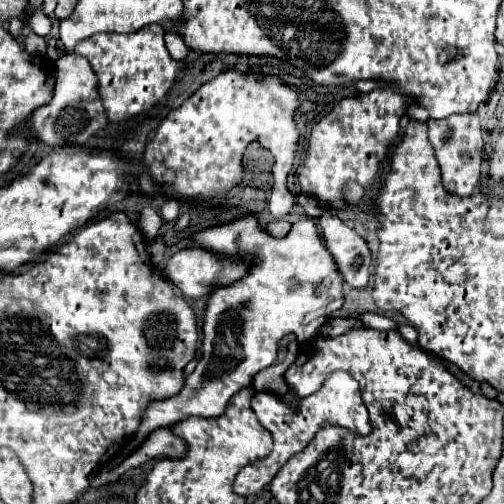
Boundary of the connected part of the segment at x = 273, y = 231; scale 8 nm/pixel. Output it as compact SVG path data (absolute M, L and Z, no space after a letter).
M274 219L268 223L266 231L272 235L272 237L286 237L288 231L290 231L290 223L286 219Z

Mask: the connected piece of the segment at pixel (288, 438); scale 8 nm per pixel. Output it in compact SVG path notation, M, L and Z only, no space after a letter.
M344 371L330 373L328 379L326 379L326 383L324 383L324 387L318 393L302 399L302 403L298 405L298 409L290 409L288 403L280 401L274 393L268 393L268 391L256 393L256 417L270 431L270 435L274 439L274 447L272 447L272 451L264 459L260 459L260 463L246 465L236 475L234 491L238 495L242 495L242 497L256 495L264 487L268 487L270 481L274 479L274 475L280 471L280 467L292 455L296 455L298 451L302 451L312 441L312 437L318 433L318 429L322 427L324 421L330 421L330 425L340 425L340 427L344 427L344 429L348 429L348 431L352 431L356 435L368 435L372 431L370 419L368 419L368 409L362 403L362 397L360 397L360 387Z

